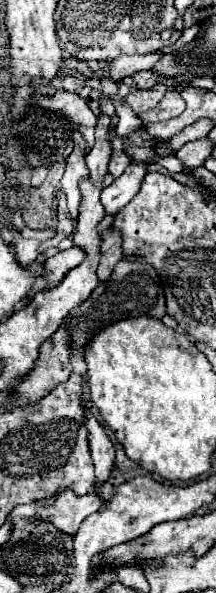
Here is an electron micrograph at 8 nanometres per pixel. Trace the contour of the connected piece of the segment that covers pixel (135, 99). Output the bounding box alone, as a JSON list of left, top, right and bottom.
[127,84,173,114]

